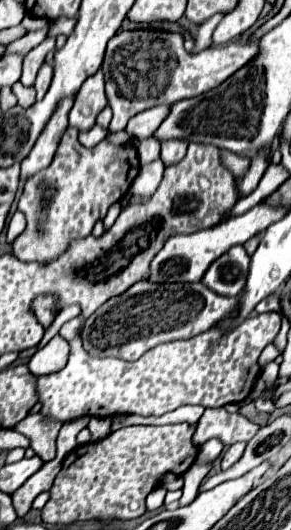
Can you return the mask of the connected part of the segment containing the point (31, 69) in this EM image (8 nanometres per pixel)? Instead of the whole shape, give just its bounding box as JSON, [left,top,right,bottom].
[21,37,55,85]

